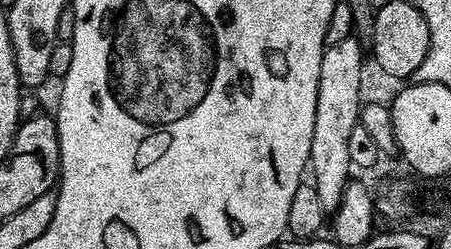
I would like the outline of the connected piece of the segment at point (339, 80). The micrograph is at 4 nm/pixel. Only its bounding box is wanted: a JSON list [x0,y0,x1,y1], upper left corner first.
[309,36,363,212]

